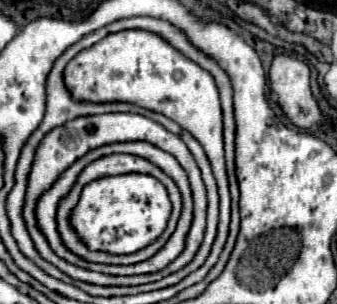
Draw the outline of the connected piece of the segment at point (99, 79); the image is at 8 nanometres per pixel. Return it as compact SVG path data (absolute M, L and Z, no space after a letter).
M143 30L109 34L95 46L77 54L67 64L63 80L71 98L77 102L131 102L175 120L203 146L217 186L227 186L221 102L215 80L209 72L183 58L163 38Z

